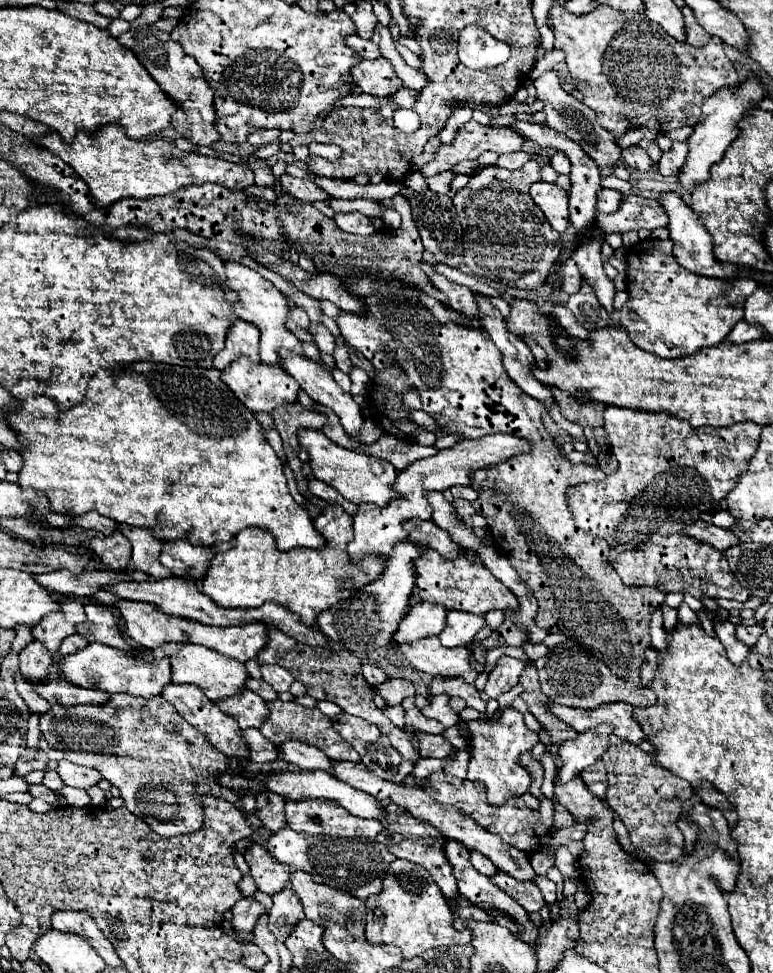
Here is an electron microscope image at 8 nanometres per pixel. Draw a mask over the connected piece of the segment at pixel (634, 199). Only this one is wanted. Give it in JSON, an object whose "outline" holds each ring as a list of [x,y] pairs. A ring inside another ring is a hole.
{"outline":[[[627,195],[617,213],[605,215],[601,213],[601,227],[605,227],[605,235],[609,231],[625,233],[625,231],[639,231],[639,229],[655,229],[665,227],[665,211],[663,207],[641,195]]]}

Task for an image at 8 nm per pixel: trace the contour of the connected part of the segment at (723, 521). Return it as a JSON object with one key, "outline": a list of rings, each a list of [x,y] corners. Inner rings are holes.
{"outline":[[[719,509],[719,511],[713,515],[713,525],[717,525],[717,527],[725,527],[725,529],[733,529],[733,525],[737,525],[737,521],[729,515],[729,511]]]}

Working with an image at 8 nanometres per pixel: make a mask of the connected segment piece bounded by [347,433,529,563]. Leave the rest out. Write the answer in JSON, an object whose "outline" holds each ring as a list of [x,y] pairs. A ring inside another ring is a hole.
{"outline":[[[497,433],[497,435],[487,435],[487,437],[475,439],[475,441],[459,441],[459,443],[455,443],[453,449],[441,449],[433,457],[413,461],[409,467],[399,471],[397,481],[393,485],[395,491],[401,491],[403,499],[393,499],[393,503],[389,503],[385,507],[377,507],[371,503],[359,505],[359,511],[353,517],[355,539],[347,547],[351,561],[357,563],[367,555],[387,557],[393,549],[393,543],[405,539],[403,521],[407,521],[411,517],[425,517],[425,521],[429,521],[431,519],[431,507],[425,499],[427,489],[445,491],[453,485],[469,485],[471,473],[477,467],[491,467],[493,463],[501,463],[501,461],[505,461],[513,455],[525,453],[525,451],[529,451],[529,445],[525,445],[523,439],[517,439],[517,437],[507,435],[507,433]]]}

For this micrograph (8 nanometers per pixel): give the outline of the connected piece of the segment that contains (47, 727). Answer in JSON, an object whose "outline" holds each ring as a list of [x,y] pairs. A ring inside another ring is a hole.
{"outline":[[[115,693],[113,699],[109,701],[109,707],[71,707],[71,709],[65,709],[65,707],[53,705],[51,711],[43,713],[39,719],[41,719],[39,721],[41,733],[47,739],[51,749],[67,751],[69,761],[73,761],[77,765],[89,765],[89,767],[99,769],[101,775],[121,791],[125,807],[133,815],[143,819],[161,837],[173,837],[173,835],[185,835],[185,833],[199,831],[203,827],[205,805],[201,801],[205,797],[223,799],[229,803],[239,801],[239,793],[233,789],[221,787],[217,783],[197,785],[197,783],[191,783],[191,781],[181,777],[181,773],[201,773],[201,769],[207,771],[207,767],[201,767],[201,765],[195,767],[195,759],[197,761],[209,761],[209,773],[225,771],[229,767],[229,759],[225,755],[217,753],[217,749],[209,743],[209,739],[205,739],[205,735],[201,735],[197,729],[189,727],[189,723],[181,721],[181,715],[177,715],[177,711],[161,695],[143,699],[143,697],[135,697],[135,695],[127,695],[127,693]],[[93,753],[115,755],[119,759],[127,759],[129,763],[117,763],[117,765],[93,763],[93,759],[91,759]]]}

